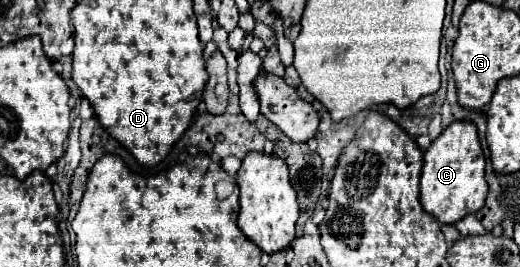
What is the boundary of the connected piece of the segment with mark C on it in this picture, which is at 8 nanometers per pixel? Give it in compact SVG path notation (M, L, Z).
M472 121L450 123L438 139L424 151L424 167L420 177L420 203L440 223L456 223L468 213L476 213L486 199L488 185L484 179L484 151Z

